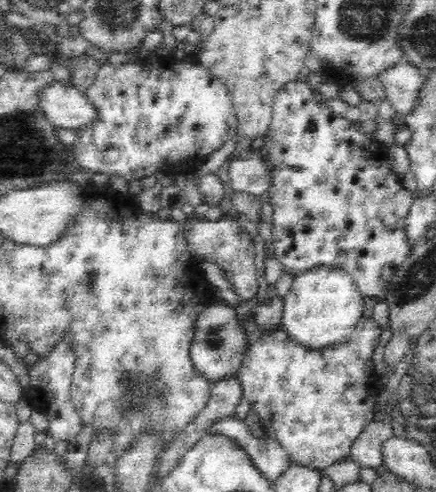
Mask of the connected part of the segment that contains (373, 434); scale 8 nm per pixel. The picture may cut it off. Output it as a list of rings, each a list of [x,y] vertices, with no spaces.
[[[371,420],[352,440],[344,460],[352,461],[360,467],[378,466],[379,444],[393,434],[391,430],[383,421]]]

